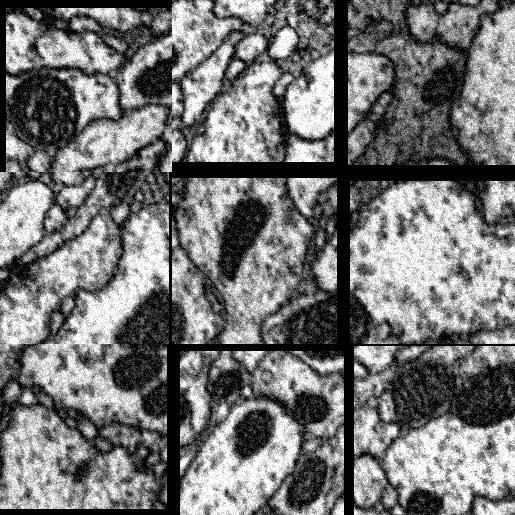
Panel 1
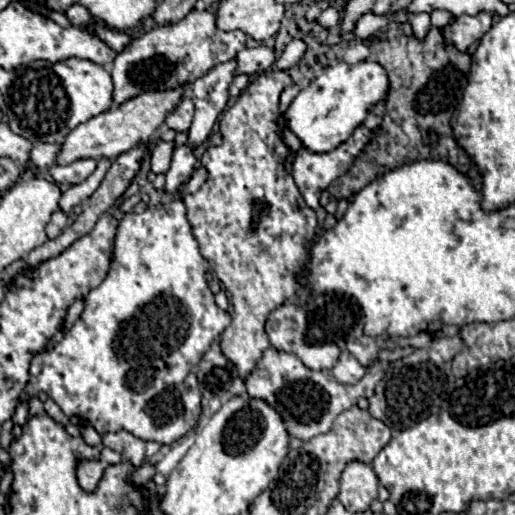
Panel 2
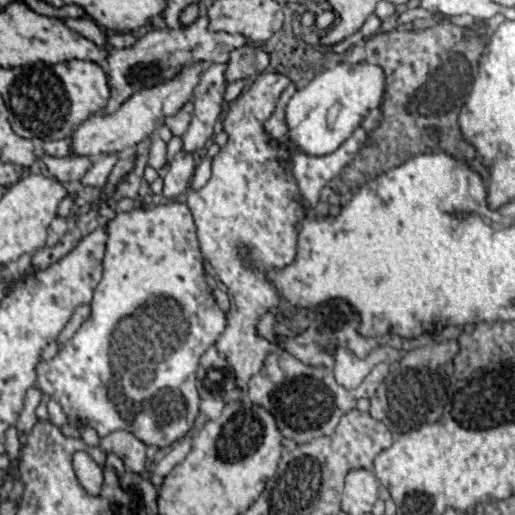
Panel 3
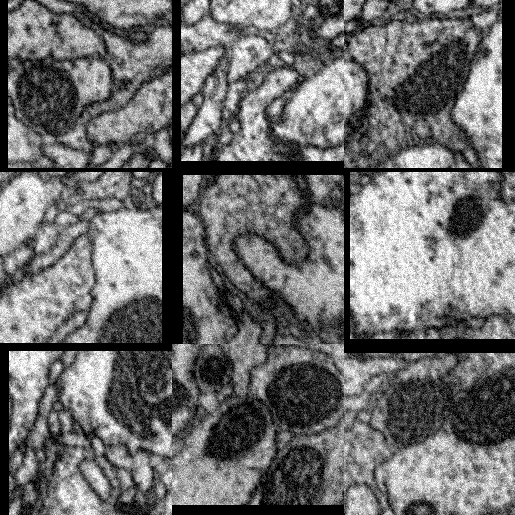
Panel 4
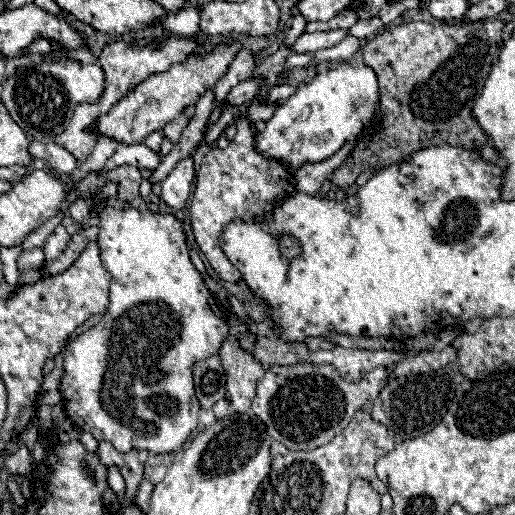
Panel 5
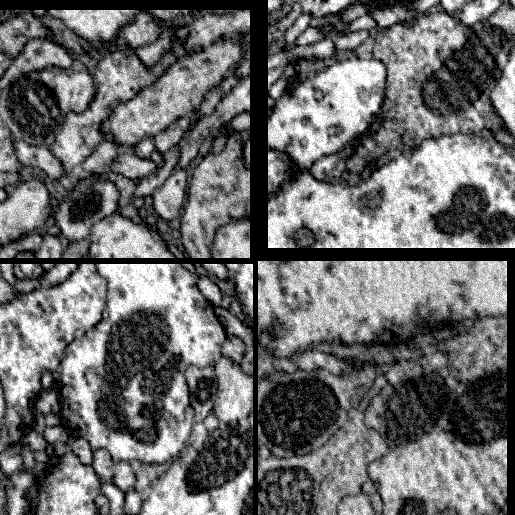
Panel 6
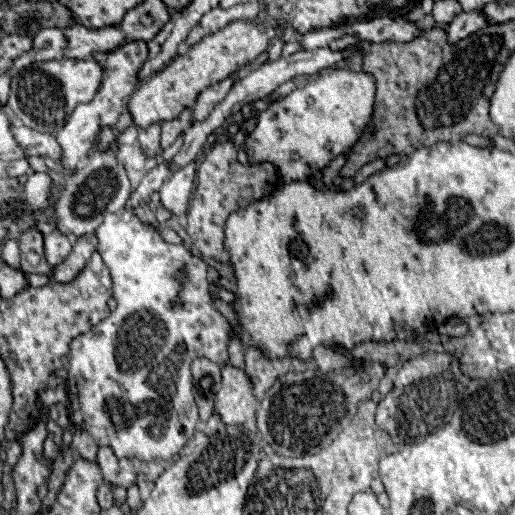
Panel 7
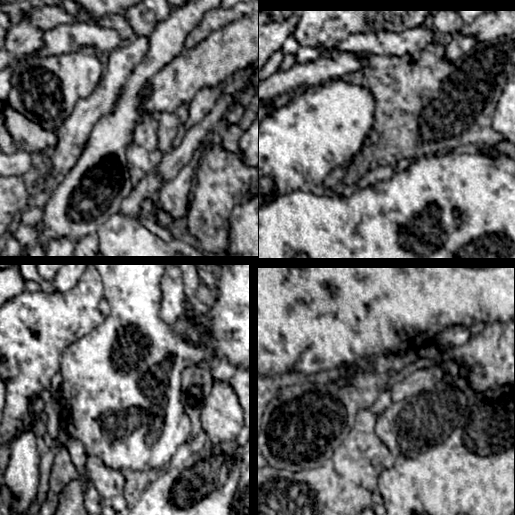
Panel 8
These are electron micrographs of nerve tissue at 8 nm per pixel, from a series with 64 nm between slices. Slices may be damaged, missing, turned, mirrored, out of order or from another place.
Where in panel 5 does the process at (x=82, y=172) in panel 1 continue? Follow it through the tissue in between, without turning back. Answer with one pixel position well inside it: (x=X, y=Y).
(x=61, y=160)

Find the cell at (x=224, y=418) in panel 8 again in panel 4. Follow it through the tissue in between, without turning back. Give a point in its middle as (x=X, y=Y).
(x=247, y=353)

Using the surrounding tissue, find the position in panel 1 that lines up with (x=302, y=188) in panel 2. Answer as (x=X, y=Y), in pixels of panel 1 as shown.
(x=295, y=194)

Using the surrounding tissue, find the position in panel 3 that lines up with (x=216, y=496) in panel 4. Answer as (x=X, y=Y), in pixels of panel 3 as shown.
(x=216, y=506)

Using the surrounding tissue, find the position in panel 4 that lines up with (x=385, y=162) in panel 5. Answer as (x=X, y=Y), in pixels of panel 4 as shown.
(x=372, y=158)

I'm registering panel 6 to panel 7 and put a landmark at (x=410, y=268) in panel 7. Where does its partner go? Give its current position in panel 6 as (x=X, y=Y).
(x=401, y=271)

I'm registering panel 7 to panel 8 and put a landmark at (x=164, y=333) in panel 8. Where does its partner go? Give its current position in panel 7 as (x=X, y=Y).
(x=173, y=326)

